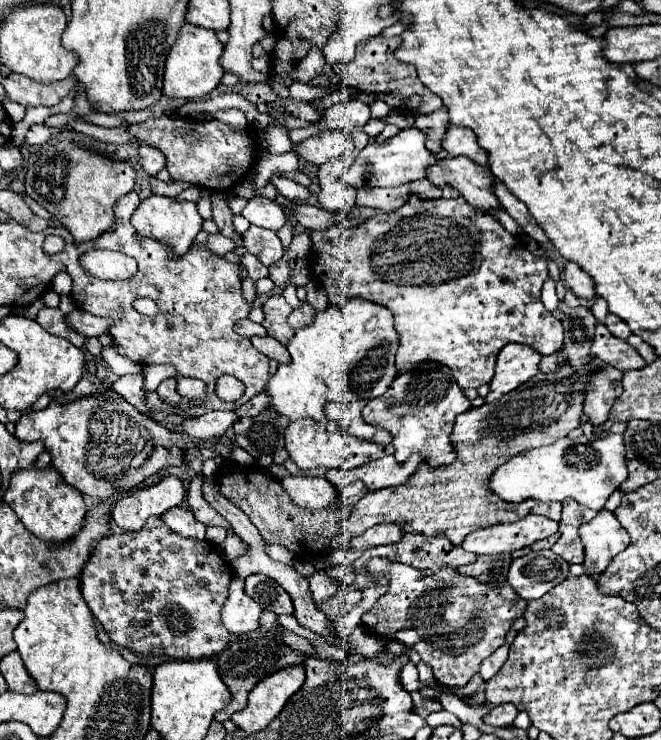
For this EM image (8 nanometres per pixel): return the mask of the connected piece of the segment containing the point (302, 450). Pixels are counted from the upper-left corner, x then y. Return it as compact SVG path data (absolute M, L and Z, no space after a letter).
M311 418L295 420L285 428L285 448L289 452L289 458L301 468L301 470L311 470L311 468L341 468L341 470L351 470L357 466L363 466L379 456L393 454L393 446L379 446L375 442L359 440L353 436L345 436L339 432L337 424L327 420L327 422L317 422Z

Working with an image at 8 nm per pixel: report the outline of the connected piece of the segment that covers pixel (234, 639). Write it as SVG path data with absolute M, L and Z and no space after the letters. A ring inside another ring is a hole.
M251 632L251 634L243 634L243 636L231 636L227 648L217 654L217 666L219 666L223 682L227 682L229 690L233 692L233 698L231 698L231 702L223 710L219 710L215 714L215 720L225 722L225 720L231 718L233 712L243 710L247 706L249 692L255 688L255 684L261 680L261 676L267 678L269 674L273 674L277 670L303 664L305 658L307 658L307 654L303 654L303 652L299 652L299 650L283 644L279 638L273 638L269 634Z

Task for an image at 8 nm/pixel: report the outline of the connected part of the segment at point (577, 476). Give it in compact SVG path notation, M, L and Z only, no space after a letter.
M621 434L603 436L591 442L587 442L585 436L577 436L577 440L565 436L549 446L525 450L501 464L489 480L489 490L499 494L499 498L505 502L523 502L525 498L563 502L565 498L573 498L581 506L599 512L607 498L625 482L625 478L627 460Z

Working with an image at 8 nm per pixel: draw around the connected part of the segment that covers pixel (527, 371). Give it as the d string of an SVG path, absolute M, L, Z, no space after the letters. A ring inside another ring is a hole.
M507 344L497 356L495 376L489 382L491 390L485 396L485 402L495 402L503 394L515 390L529 378L533 378L539 372L541 354L537 350L531 350L531 346L523 344Z

